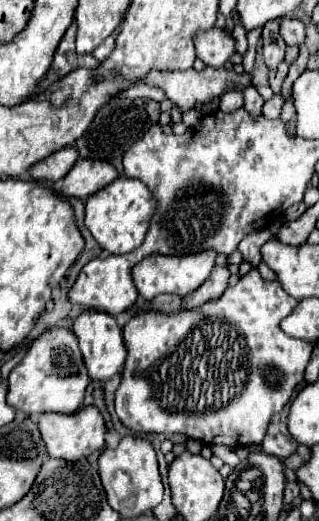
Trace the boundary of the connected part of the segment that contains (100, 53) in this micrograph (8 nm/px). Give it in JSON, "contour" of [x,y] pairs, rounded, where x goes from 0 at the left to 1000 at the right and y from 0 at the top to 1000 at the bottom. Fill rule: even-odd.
{"contour":[[[361,58],[361,65],[348,65],[348,73],[335,73],[323,84],[310,84],[310,92],[292,96],[292,107],[298,107],[310,119],[323,119],[323,115],[348,104],[348,96],[361,92],[361,73],[367,73],[367,65],[373,65],[373,58]]]}

